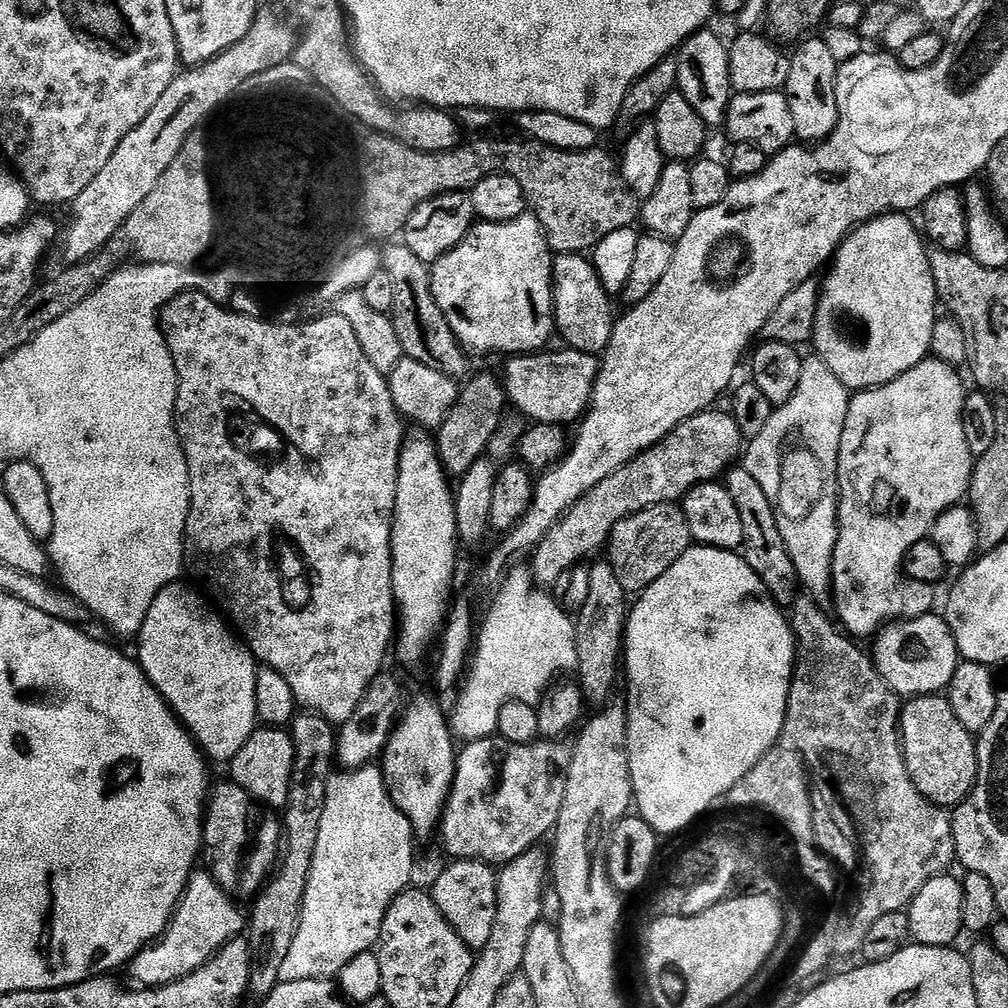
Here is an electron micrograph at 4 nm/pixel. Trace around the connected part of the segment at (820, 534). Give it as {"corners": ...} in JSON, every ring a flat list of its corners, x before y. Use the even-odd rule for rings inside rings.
{"corners":[[815,354,802,359,802,378,798,378,798,390,785,404,773,407,770,422,766,422,762,434,754,438,742,456,742,466,754,474,758,486,770,498,774,514,778,518,778,530,782,530,782,542,790,550,790,558,807,595,820,605,827,605,832,596,832,559,834,546,840,533,838,506,840,505,840,483,838,482,838,450,842,446,842,426,846,422,846,410,850,389,826,366,826,362]]}

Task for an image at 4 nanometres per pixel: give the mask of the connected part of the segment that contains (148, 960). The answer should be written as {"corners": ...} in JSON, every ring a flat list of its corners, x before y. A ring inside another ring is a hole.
{"corners":[[197,870,188,879,188,888,176,914,169,922,163,936,155,944,149,944,132,959,130,971,137,985,142,988,157,988,175,980,186,978,198,966,202,966,219,948,226,946,241,935,246,928,246,912,235,904,237,901,228,889,219,884,208,870]]}

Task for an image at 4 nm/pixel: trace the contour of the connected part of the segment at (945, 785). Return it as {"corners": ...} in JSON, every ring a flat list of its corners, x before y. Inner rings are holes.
{"corners":[[937,694,935,696,913,696,900,709,900,741,904,747,904,757,906,758,906,770,910,770,910,778,914,782,914,786,918,791,928,799,932,804,936,804,943,808,955,808,962,803,970,793,972,787,976,784,976,775,980,767,978,766,978,754,976,753,977,737,973,733,966,730,966,726,962,726,962,722,958,722,958,714,954,714,954,710,950,706,947,695]]}

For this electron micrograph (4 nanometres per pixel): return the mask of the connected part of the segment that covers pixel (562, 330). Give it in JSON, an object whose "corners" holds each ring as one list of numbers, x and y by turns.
{"corners":[[561,253,553,261,553,296,559,335,569,347,598,356,612,337,615,317,611,297,601,284,591,261,579,253]]}

